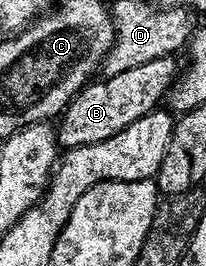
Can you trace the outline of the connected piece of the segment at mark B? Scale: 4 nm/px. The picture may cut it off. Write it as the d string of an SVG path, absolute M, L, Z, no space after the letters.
M175 56L153 58L153 62L133 66L130 70L121 70L121 74L92 79L68 102L58 121L57 143L60 149L105 142L105 138L113 138L113 134L125 130L129 122L137 122L137 118L145 118L145 114L156 111L162 105L159 104L162 100L164 103L165 97L171 91L171 85L177 79L175 62Z

